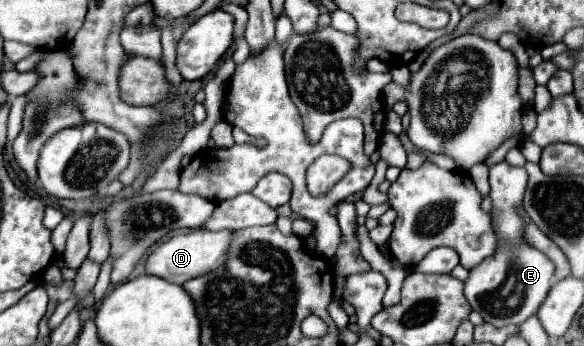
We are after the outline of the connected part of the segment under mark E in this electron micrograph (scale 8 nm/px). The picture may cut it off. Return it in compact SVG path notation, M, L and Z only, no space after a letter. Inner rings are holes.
M506 160L502 164L490 166L490 198L492 198L492 226L498 236L496 254L484 264L470 270L470 278L466 280L466 298L488 324L502 328L502 326L520 326L528 320L544 302L552 282L554 282L554 264L538 250L530 248L522 240L524 222L516 214L516 206L520 206L526 190L526 170L520 166L510 166Z

